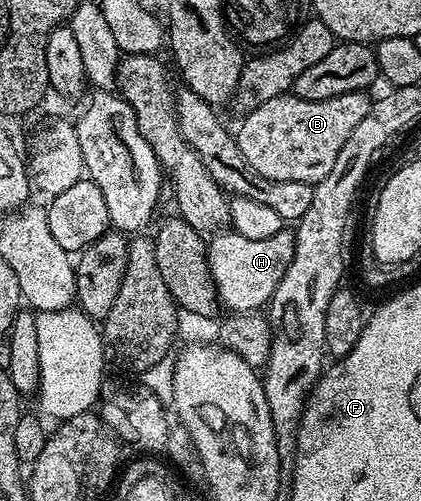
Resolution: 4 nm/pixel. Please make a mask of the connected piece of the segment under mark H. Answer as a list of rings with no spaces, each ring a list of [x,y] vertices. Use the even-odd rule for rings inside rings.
[[[286,226],[272,234],[272,238],[244,238],[235,230],[223,230],[211,235],[206,256],[219,301],[225,307],[227,304],[234,314],[265,309],[274,297],[276,286],[280,286],[280,278],[284,278],[284,270],[288,270],[293,253],[294,232]]]

